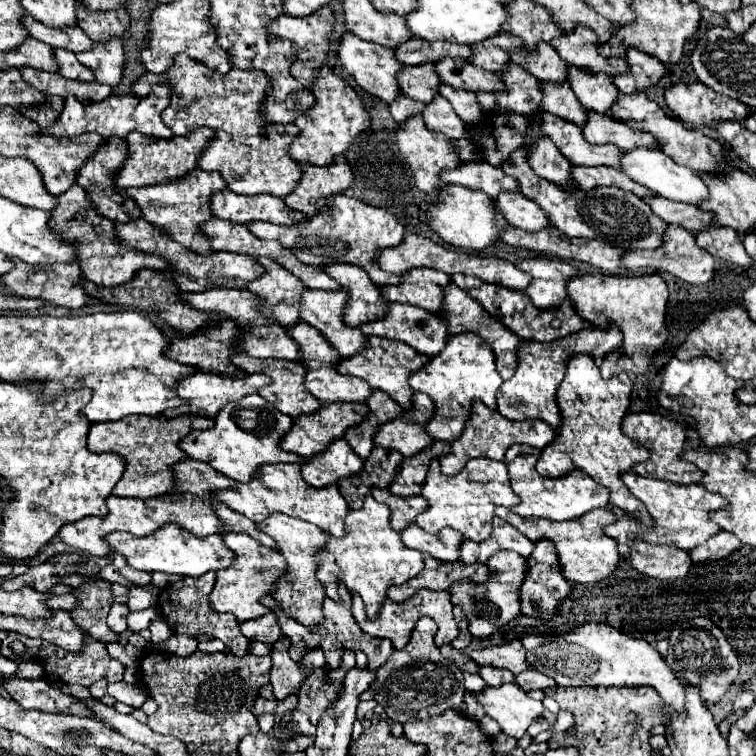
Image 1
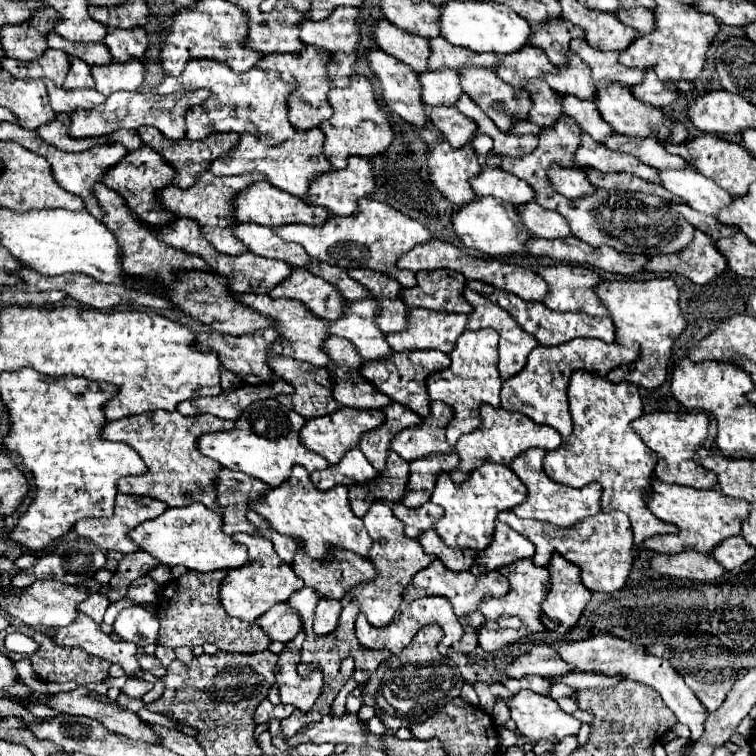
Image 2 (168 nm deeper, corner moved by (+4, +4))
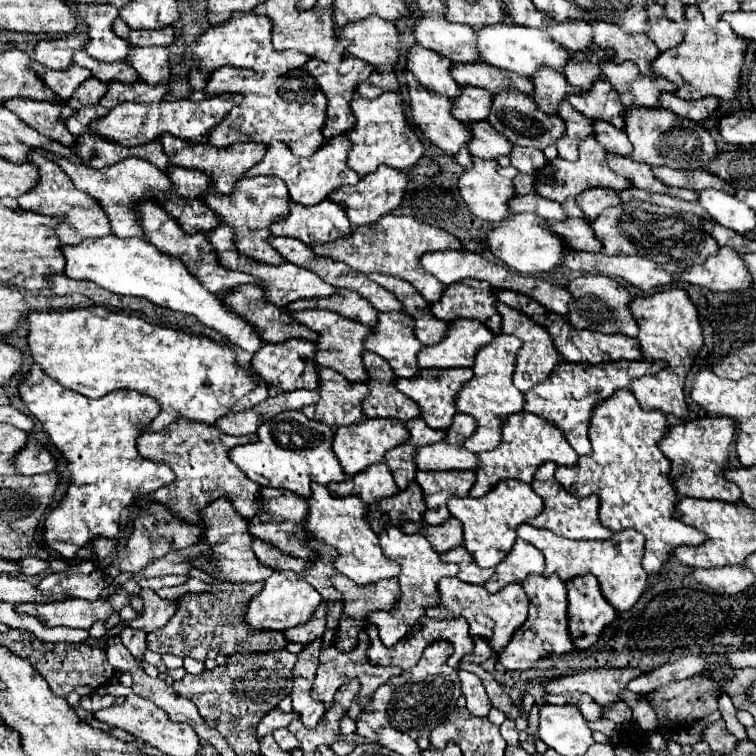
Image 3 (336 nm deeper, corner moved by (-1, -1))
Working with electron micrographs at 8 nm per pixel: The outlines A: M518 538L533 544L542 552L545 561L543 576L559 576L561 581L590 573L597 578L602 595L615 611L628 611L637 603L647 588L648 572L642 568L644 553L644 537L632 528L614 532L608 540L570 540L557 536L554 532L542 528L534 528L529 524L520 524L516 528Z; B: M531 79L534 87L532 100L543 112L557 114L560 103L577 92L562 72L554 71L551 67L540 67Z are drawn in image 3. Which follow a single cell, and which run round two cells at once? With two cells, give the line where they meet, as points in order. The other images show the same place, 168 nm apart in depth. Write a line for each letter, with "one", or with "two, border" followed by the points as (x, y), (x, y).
A: one
B: one

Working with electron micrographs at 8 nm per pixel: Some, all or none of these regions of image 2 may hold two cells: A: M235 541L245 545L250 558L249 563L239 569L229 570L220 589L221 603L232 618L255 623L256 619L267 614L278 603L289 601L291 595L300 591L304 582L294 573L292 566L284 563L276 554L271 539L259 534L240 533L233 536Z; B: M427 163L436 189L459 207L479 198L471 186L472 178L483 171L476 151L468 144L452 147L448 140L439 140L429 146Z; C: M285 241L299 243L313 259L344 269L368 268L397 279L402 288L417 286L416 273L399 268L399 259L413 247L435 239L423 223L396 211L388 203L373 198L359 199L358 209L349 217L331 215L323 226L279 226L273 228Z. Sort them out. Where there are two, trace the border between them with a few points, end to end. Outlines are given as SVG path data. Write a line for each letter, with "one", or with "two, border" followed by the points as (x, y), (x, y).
A: one
B: one
C: one

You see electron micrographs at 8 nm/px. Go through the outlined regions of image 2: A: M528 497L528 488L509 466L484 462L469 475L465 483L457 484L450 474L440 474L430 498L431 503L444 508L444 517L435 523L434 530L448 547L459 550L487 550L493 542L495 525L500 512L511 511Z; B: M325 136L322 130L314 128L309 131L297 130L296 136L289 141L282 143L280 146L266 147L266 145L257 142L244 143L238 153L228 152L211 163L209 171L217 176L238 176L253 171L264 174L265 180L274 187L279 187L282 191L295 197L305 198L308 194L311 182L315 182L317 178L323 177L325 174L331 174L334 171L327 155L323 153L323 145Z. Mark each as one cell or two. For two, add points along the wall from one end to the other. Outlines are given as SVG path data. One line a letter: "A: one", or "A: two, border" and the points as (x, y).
A: one
B: one

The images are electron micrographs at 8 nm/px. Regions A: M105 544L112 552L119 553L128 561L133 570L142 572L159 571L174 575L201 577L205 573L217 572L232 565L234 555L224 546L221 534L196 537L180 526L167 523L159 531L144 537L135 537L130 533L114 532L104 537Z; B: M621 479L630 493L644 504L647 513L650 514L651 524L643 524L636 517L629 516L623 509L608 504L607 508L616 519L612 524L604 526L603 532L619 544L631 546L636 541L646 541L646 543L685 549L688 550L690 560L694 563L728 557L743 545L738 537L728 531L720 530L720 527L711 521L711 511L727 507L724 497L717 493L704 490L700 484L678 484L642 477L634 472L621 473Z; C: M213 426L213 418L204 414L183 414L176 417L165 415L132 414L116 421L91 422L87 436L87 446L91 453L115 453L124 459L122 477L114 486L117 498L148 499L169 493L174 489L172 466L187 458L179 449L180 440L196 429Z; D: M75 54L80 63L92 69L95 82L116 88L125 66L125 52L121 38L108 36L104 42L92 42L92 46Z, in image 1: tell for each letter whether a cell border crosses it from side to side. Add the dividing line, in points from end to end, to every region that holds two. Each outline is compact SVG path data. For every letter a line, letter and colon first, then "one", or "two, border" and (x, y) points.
A: one
B: two, border (719, 531), (703, 542), (688, 550)
C: one
D: one

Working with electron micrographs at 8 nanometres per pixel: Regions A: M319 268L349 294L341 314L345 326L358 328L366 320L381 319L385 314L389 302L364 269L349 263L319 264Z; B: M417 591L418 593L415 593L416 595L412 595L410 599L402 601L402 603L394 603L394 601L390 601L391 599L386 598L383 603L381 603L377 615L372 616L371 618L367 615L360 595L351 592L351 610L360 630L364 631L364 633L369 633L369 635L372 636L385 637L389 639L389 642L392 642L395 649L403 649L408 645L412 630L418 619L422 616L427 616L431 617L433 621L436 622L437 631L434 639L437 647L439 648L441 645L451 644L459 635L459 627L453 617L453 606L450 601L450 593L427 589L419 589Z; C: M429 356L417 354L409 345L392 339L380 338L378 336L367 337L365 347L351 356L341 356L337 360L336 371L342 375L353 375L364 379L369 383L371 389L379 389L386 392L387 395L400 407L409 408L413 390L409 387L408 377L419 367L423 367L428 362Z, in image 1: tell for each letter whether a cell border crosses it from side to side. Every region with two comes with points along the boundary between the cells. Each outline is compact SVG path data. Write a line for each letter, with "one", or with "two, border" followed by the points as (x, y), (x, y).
A: one
B: one
C: one

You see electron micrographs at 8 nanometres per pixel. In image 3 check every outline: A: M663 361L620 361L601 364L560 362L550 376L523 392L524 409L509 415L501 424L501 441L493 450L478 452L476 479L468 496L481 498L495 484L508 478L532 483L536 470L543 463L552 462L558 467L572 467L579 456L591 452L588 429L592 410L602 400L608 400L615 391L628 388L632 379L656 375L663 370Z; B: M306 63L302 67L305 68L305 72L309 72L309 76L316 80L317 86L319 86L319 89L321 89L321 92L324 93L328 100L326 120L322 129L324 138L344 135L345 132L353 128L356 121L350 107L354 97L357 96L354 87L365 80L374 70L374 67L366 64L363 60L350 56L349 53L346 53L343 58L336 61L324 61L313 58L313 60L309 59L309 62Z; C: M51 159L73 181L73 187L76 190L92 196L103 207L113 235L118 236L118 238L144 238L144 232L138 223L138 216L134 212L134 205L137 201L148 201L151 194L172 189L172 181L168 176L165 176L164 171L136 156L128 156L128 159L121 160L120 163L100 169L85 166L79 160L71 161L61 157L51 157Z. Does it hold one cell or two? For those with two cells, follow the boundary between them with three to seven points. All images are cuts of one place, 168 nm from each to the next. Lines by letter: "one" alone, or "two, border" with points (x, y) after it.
A: two, border (522, 411), (530, 412), (550, 421), (562, 433), (578, 456)
B: one
C: one

